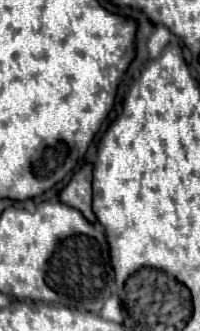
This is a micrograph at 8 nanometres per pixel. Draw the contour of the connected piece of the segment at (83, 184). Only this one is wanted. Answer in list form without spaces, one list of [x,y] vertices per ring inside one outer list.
[[[85,164],[79,172],[73,174],[69,184],[61,190],[59,200],[75,210],[79,210],[91,224],[95,224],[95,216],[91,212],[91,164]]]

